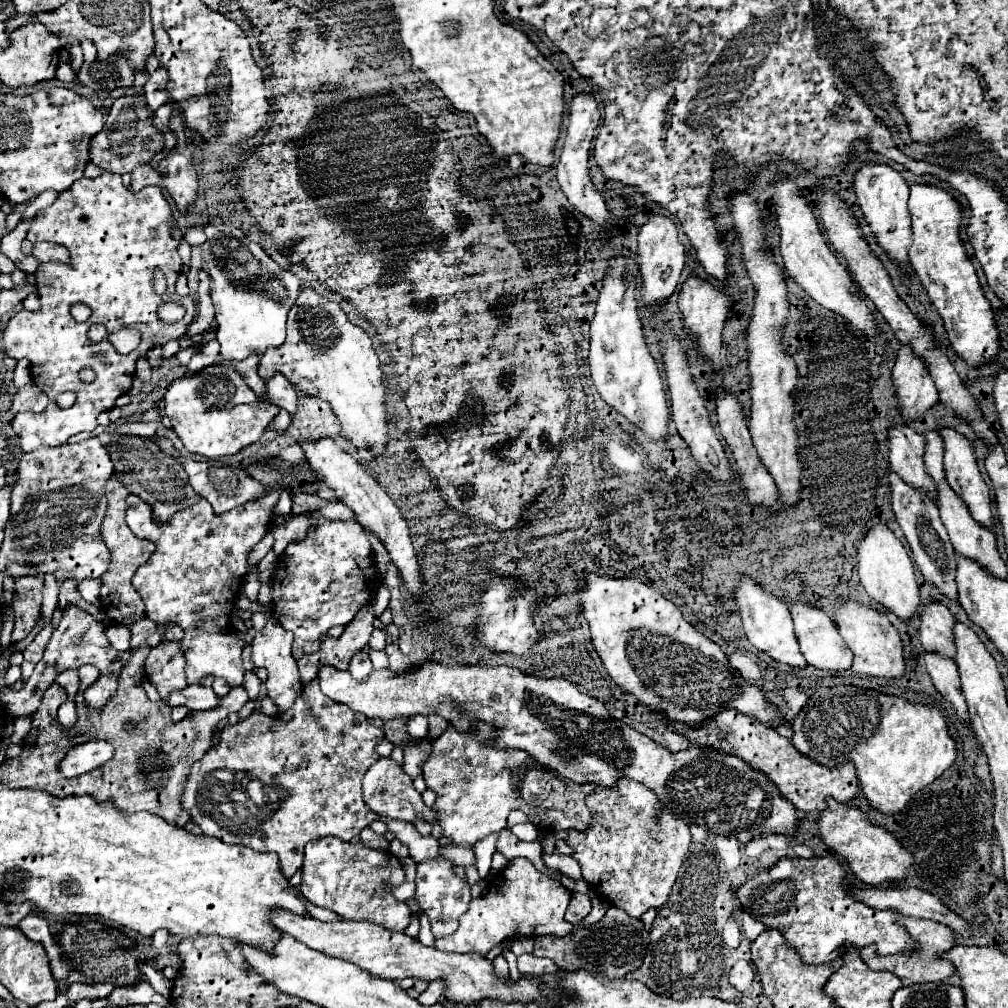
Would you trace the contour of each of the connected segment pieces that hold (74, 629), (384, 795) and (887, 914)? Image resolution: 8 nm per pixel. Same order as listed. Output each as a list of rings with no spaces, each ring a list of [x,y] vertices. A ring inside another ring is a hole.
[[[70,605],[62,615],[60,625],[52,633],[52,639],[44,651],[42,661],[34,667],[34,673],[30,675],[26,685],[20,691],[10,691],[10,707],[8,709],[22,711],[22,703],[24,703],[24,711],[36,711],[42,701],[44,691],[54,683],[54,679],[62,671],[80,669],[80,665],[86,665],[86,663],[100,669],[100,679],[92,687],[88,687],[88,691],[84,693],[86,701],[90,707],[104,707],[110,701],[114,689],[118,687],[118,675],[128,659],[130,659],[130,651],[116,651],[106,639],[106,629],[92,615],[88,615],[86,611],[82,611],[76,605]]]
[[[382,757],[376,765],[370,767],[370,771],[364,775],[364,801],[368,807],[384,817],[402,819],[402,821],[414,821],[418,815],[422,815],[428,823],[436,823],[436,811],[432,807],[426,807],[420,793],[412,785],[412,777],[402,771],[402,767],[394,759]]]
[[[810,857],[810,859],[780,859],[770,869],[760,871],[738,887],[736,895],[740,907],[756,921],[762,921],[766,929],[778,929],[784,935],[786,945],[798,951],[800,959],[808,965],[828,963],[838,959],[846,947],[862,949],[876,945],[878,955],[892,955],[904,949],[916,947],[916,941],[908,937],[908,931],[900,927],[896,911],[876,911],[846,895],[844,871],[834,857]]]

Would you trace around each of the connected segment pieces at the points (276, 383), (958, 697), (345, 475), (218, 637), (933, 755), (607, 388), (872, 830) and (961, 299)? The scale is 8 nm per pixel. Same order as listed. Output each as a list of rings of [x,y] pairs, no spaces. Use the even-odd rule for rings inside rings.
[[[274,375],[266,383],[266,387],[268,387],[268,395],[262,397],[264,401],[274,403],[280,409],[286,409],[290,415],[296,413],[296,409],[298,409],[298,393],[294,391],[294,387],[290,385],[290,381],[286,377]]]
[[[924,653],[924,661],[926,661],[930,679],[932,679],[934,687],[938,689],[938,693],[942,693],[942,697],[946,701],[950,701],[950,705],[956,711],[956,717],[964,725],[970,727],[968,705],[966,705],[966,699],[962,697],[962,687],[960,687],[960,677],[958,677],[956,663],[952,659],[940,657],[938,653]]]
[[[320,439],[320,441],[302,443],[302,449],[310,461],[310,469],[314,471],[314,475],[336,493],[338,501],[342,501],[344,505],[348,505],[354,511],[356,521],[362,525],[364,531],[376,535],[382,541],[392,563],[400,571],[400,577],[402,577],[406,589],[410,591],[410,595],[414,599],[422,601],[424,589],[420,581],[420,573],[418,573],[416,553],[414,553],[414,547],[412,547],[412,541],[408,535],[408,525],[406,525],[400,509],[388,497],[388,493],[378,485],[378,481],[372,475],[366,473],[366,469],[360,463],[356,463],[346,451],[342,451],[334,443],[334,439]]]
[[[252,465],[246,469],[252,477],[262,483],[272,483],[274,491],[250,501],[242,507],[228,511],[226,515],[214,515],[206,499],[200,499],[190,509],[176,513],[168,523],[158,525],[152,519],[152,509],[140,497],[130,495],[126,499],[126,523],[136,537],[150,539],[156,543],[156,553],[138,567],[132,583],[146,603],[146,617],[154,623],[174,621],[184,629],[182,649],[186,657],[188,683],[200,683],[206,675],[224,677],[228,685],[244,685],[242,649],[246,641],[240,637],[230,637],[228,621],[234,609],[236,591],[232,585],[240,585],[246,577],[248,553],[270,529],[270,511],[280,497],[282,471],[272,465]],[[228,655],[232,655],[228,659]]]
[[[860,687],[818,689],[812,697],[808,697],[806,705],[794,719],[792,731],[794,747],[812,761],[818,761],[820,765],[826,765],[830,769],[844,765],[846,761],[854,763],[864,797],[874,809],[878,809],[884,815],[898,813],[910,801],[912,795],[936,781],[956,759],[956,743],[948,735],[946,721],[936,707],[912,705],[902,697],[884,695]]]
[[[626,257],[610,259],[610,269],[606,273],[600,299],[596,303],[596,317],[590,325],[590,357],[588,357],[590,375],[592,375],[592,381],[598,393],[612,409],[616,409],[636,427],[640,427],[652,441],[664,445],[668,439],[668,419],[670,419],[666,391],[664,391],[664,383],[658,373],[656,361],[652,359],[646,347],[646,341],[644,341],[644,331],[642,331],[642,323],[638,317],[638,307],[636,307],[636,283],[632,279],[624,279],[624,273],[626,273],[624,263],[626,263]]]
[[[828,799],[826,803],[828,807],[818,817],[818,835],[830,849],[840,853],[848,861],[848,867],[856,879],[868,885],[880,885],[886,881],[898,881],[906,875],[914,859],[898,839],[894,839],[886,829],[874,827],[856,807],[838,803],[834,799]]]
[[[912,185],[910,187],[910,215],[912,215],[912,231],[914,243],[910,247],[910,261],[924,285],[928,297],[938,309],[950,345],[960,359],[972,369],[982,367],[988,361],[994,361],[1000,351],[1000,333],[996,329],[994,313],[984,297],[976,271],[966,255],[966,249],[960,241],[958,227],[962,221],[962,209],[956,199],[952,199],[940,187],[928,185]]]

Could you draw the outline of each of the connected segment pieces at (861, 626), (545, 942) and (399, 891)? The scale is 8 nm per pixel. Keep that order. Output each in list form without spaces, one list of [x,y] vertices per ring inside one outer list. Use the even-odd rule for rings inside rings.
[[[846,601],[842,605],[834,607],[834,621],[838,625],[840,635],[848,643],[848,647],[854,653],[854,663],[852,671],[856,675],[866,675],[866,677],[882,677],[882,679],[898,679],[904,675],[906,661],[902,653],[902,639],[898,631],[890,625],[886,615],[876,613],[874,609],[856,603],[856,601]]]
[[[610,907],[608,913],[606,913],[606,917],[602,921],[598,921],[598,923],[590,925],[590,927],[576,927],[566,937],[554,937],[554,935],[536,937],[534,939],[536,941],[534,955],[548,957],[560,969],[566,969],[566,971],[586,969],[586,971],[602,973],[608,979],[620,979],[620,977],[628,975],[630,971],[634,971],[634,969],[638,969],[642,965],[642,959],[644,959],[644,953],[646,953],[644,943],[648,945],[646,933],[648,931],[646,931],[646,927],[642,925],[640,919],[632,919],[622,909]],[[634,923],[638,923],[638,925],[634,925]],[[634,929],[638,929],[638,931],[634,933]]]
[[[404,882],[393,890],[394,899],[404,903],[404,901],[408,901],[408,899],[413,898],[415,889],[416,885],[414,882]]]

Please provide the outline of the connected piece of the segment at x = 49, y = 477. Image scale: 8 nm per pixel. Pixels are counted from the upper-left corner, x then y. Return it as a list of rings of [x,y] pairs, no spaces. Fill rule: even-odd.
[[[10,437],[14,455],[18,455],[18,471],[16,471],[16,485],[12,489],[12,521],[18,523],[6,531],[6,543],[12,541],[12,561],[28,563],[36,567],[36,577],[28,577],[28,605],[12,605],[14,611],[14,631],[12,641],[24,639],[40,619],[40,605],[42,605],[42,587],[44,575],[52,573],[58,575],[58,581],[74,579],[76,583],[84,579],[100,577],[110,563],[110,551],[102,541],[100,525],[106,515],[106,481],[112,477],[112,461],[104,445],[96,437],[80,441],[76,445],[60,445],[54,449],[36,449],[34,453],[24,453],[18,447],[18,437]]]

